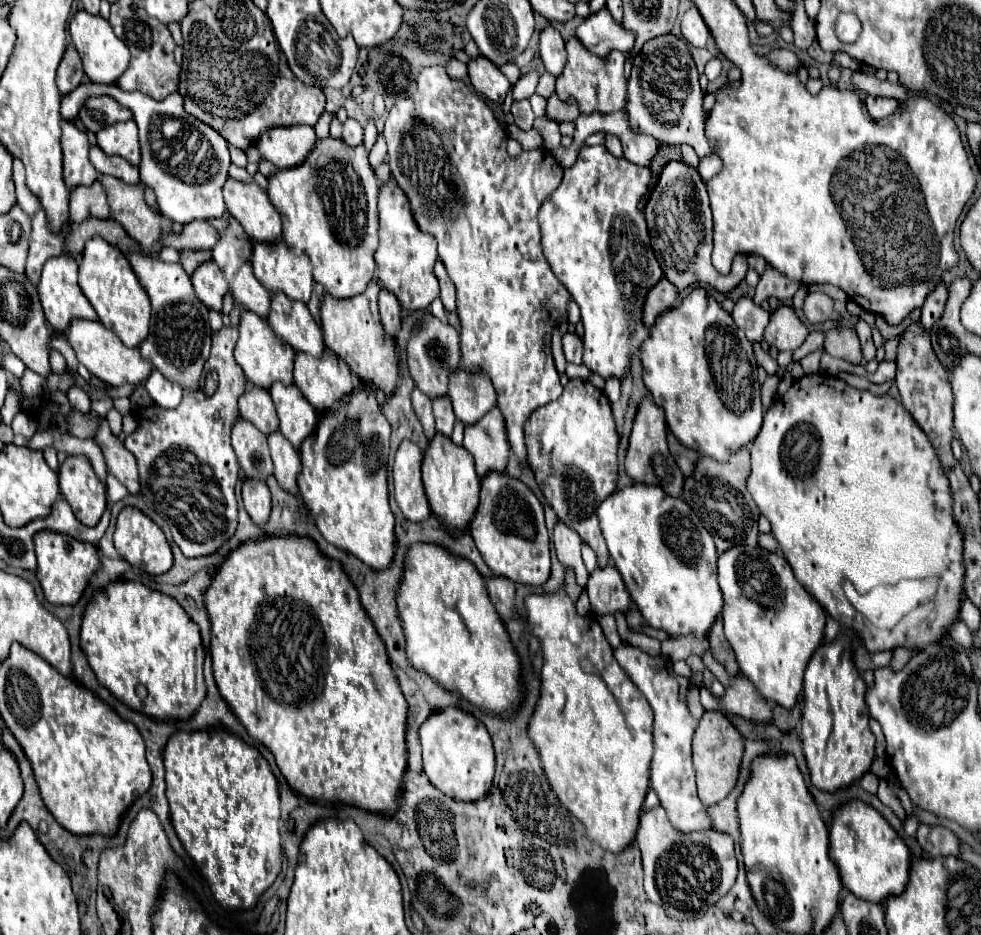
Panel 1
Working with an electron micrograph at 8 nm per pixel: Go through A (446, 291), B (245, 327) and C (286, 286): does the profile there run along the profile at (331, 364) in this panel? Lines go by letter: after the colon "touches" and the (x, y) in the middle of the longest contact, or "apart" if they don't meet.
A: apart
B: touches (292, 368)
C: apart

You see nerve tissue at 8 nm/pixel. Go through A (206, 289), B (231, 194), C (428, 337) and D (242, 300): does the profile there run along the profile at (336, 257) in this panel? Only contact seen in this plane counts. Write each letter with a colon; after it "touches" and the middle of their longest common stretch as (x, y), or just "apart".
A: apart
B: touches (277, 211)
C: apart
D: apart

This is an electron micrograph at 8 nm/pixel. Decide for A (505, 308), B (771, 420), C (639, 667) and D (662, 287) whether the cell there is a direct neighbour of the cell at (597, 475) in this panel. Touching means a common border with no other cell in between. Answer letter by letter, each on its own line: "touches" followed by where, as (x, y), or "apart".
A: touches (535, 410)
B: apart
C: apart
D: apart

